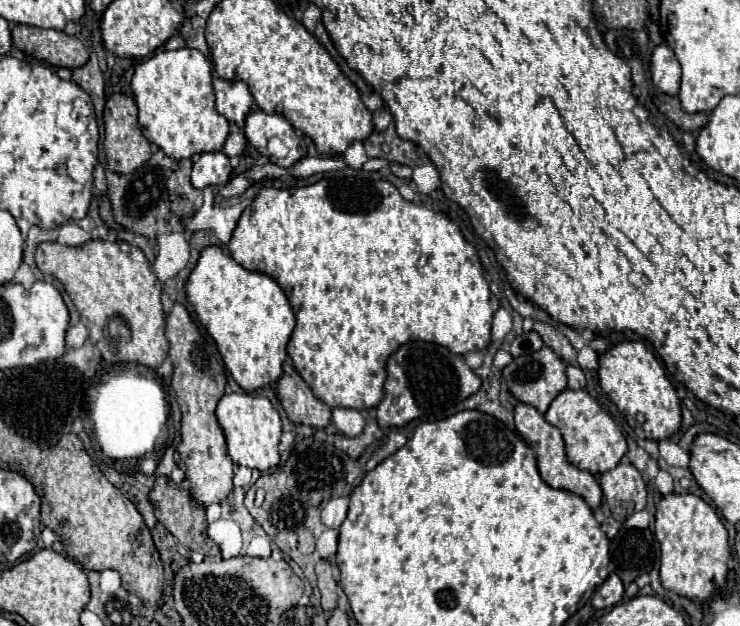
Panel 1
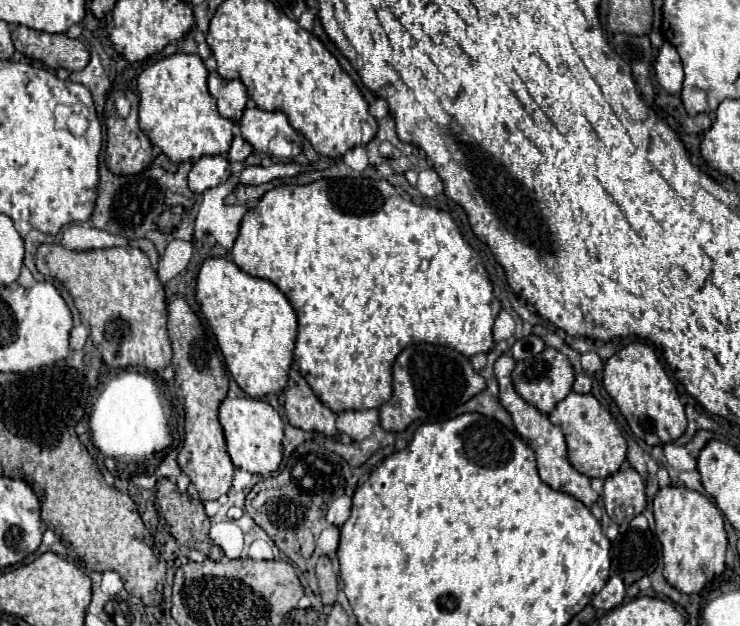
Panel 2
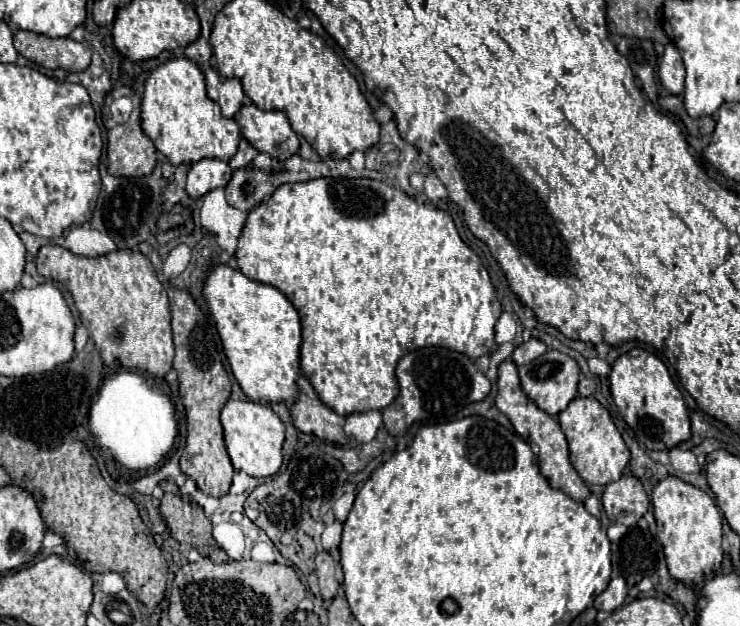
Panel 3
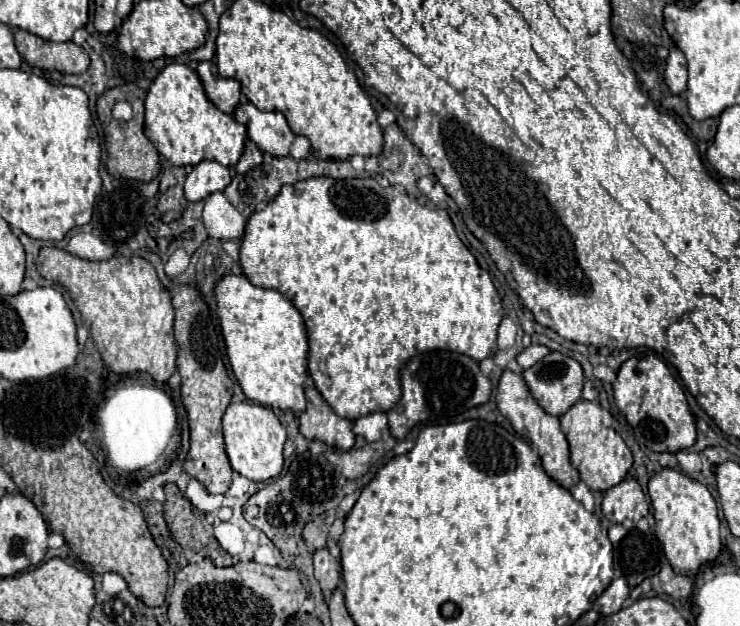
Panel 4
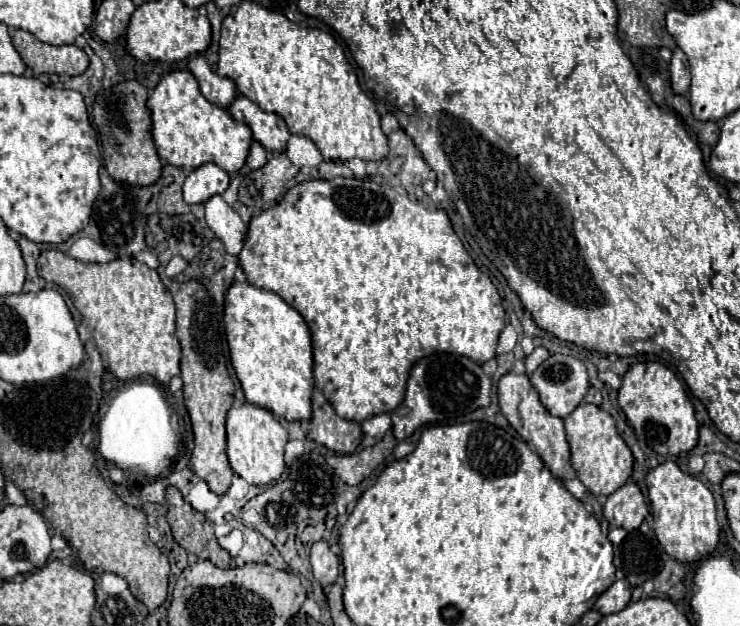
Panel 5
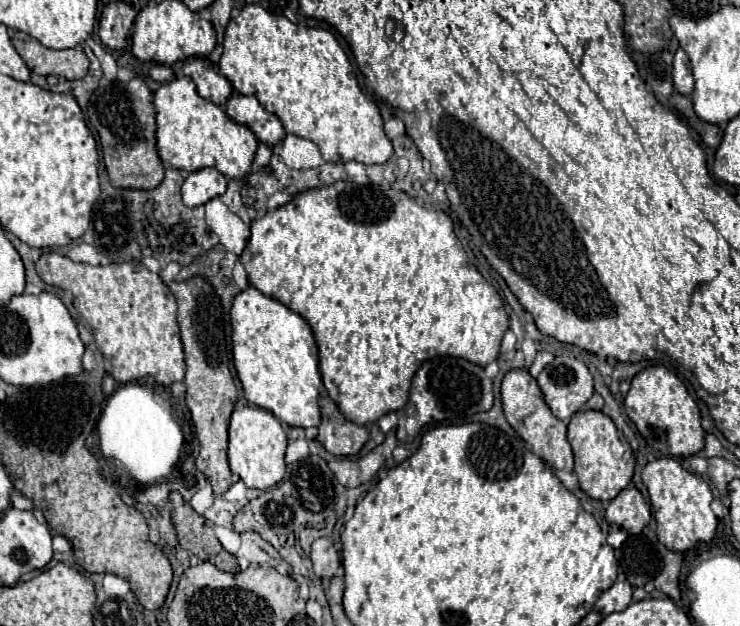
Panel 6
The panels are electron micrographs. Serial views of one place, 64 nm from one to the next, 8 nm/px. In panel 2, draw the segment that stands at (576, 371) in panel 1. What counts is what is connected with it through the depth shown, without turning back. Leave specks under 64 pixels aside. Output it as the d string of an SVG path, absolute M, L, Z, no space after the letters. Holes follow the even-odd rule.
M576 374L573 384L573 391L581 394L590 393L592 388L592 381L585 374Z

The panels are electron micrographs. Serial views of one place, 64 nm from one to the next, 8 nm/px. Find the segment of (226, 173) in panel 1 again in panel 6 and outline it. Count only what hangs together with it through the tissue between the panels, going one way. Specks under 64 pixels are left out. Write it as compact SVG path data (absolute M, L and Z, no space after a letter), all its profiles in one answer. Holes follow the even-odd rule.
M202 168L188 174L182 184L182 202L190 208L206 204L208 200L222 196L226 192L228 180L216 168Z

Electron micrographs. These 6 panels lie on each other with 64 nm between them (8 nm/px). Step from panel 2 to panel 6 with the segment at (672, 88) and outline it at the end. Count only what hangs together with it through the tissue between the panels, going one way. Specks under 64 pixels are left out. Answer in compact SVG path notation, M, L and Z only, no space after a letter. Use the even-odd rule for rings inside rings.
M678 48L678 52L674 54L674 64L672 64L674 72L674 88L684 94L684 96L690 96L692 90L694 90L694 76L692 76L692 66L690 66L690 60L688 60L688 54Z

